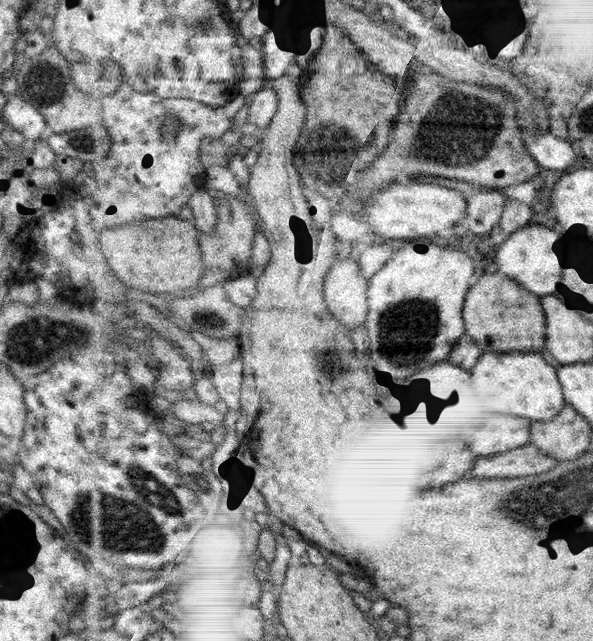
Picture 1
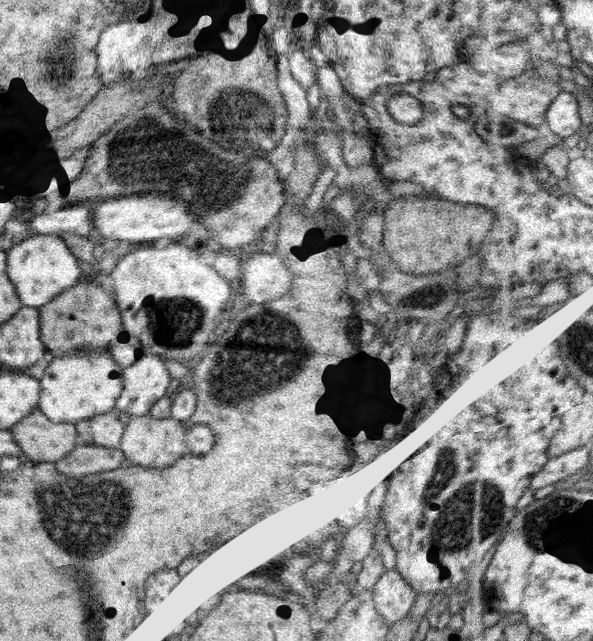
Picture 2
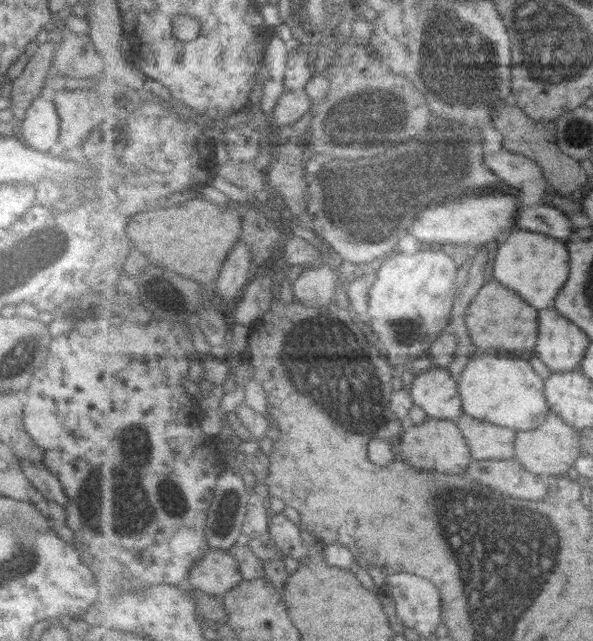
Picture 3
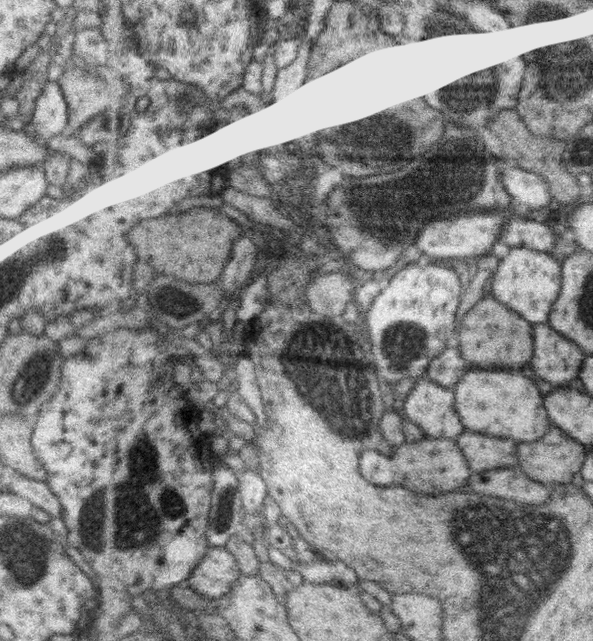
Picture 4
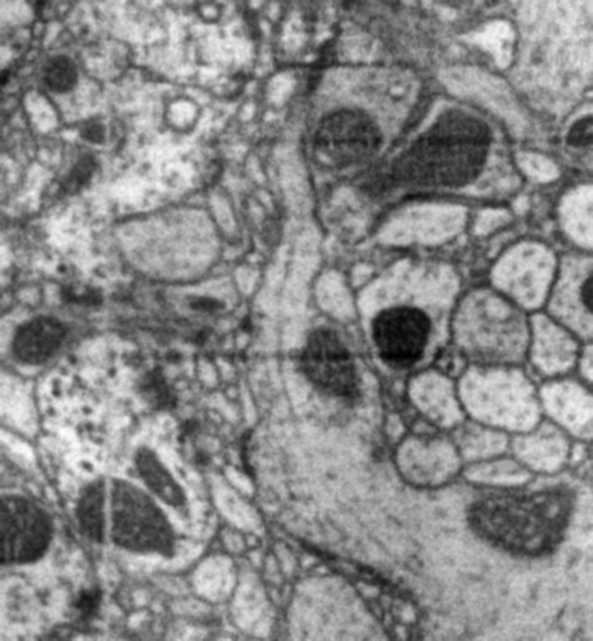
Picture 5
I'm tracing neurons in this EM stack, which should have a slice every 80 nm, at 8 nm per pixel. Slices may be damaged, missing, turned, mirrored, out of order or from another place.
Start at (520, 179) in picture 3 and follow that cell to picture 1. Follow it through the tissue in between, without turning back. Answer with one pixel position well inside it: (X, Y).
(552, 153)

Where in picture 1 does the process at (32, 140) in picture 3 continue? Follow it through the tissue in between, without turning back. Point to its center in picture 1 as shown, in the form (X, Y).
(16, 113)

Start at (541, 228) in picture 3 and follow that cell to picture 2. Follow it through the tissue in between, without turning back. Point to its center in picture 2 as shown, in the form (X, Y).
(64, 221)

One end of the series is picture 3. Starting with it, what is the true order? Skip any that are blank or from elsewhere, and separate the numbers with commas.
3, 4, 2, 5, 1

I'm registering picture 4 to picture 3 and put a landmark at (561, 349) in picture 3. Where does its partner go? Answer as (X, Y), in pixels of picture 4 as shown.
(560, 362)

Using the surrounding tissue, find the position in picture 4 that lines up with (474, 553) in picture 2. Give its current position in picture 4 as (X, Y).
(110, 564)

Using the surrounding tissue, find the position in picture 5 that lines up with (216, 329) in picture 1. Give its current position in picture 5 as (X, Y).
(222, 313)

